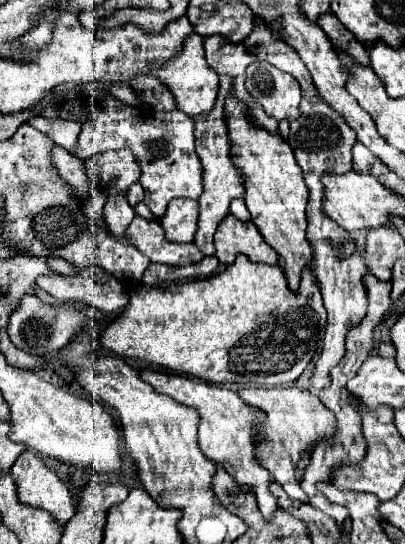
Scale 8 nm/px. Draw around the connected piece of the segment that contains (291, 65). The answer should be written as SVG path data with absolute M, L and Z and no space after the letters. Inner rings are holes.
M256 17L256 27L254 31L242 41L242 45L246 47L246 51L250 51L252 55L256 55L258 61L268 61L274 67L292 73L296 77L296 81L302 87L302 97L308 101L318 99L318 91L312 83L312 77L306 69L306 65L300 61L298 53L284 43L282 39L278 39L262 19Z

